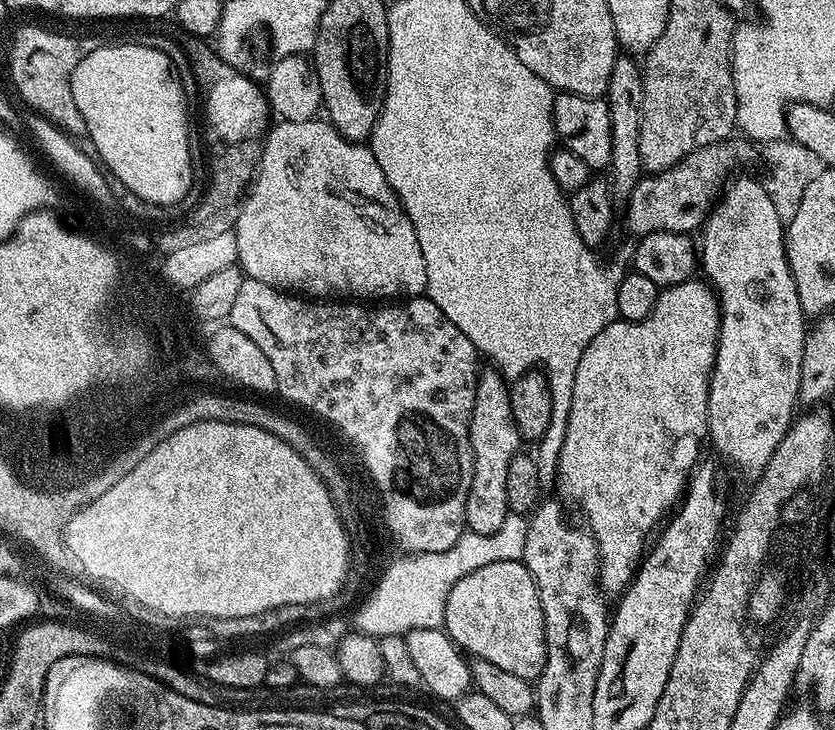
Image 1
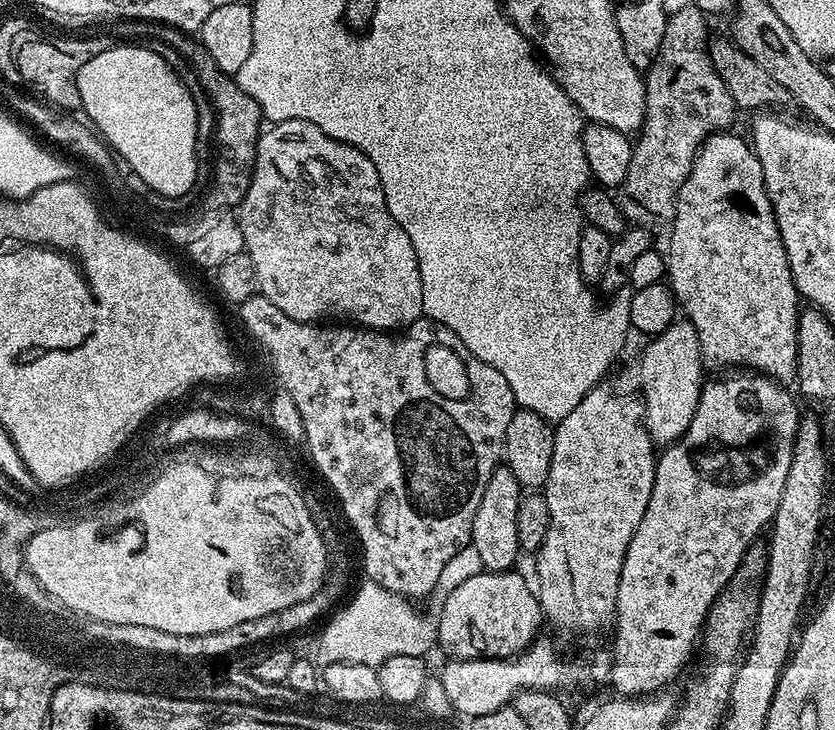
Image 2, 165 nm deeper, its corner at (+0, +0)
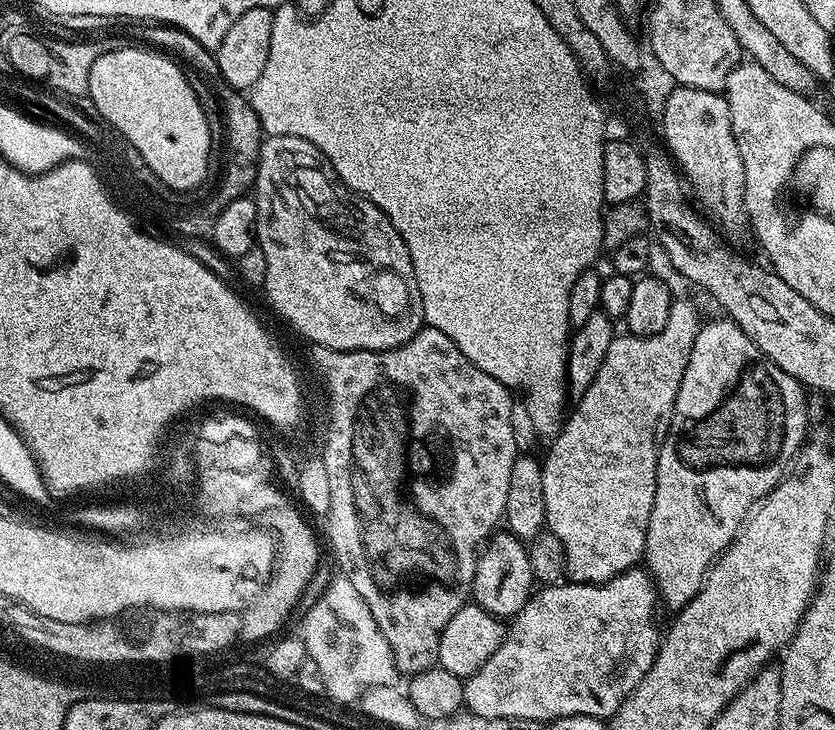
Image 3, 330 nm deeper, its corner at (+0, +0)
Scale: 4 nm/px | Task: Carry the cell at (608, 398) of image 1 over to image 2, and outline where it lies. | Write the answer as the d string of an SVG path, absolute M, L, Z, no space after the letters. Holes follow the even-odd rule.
M680 318L645 344L648 345L641 350L640 361L636 364L642 415L653 445L667 446L683 434L686 426L690 426L690 418L694 418L694 410L700 401L702 381L705 379L700 343L692 323L687 318Z

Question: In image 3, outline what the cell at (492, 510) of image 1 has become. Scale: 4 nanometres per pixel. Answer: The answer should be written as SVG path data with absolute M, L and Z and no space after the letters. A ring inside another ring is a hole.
M507 530L493 532L476 558L471 599L492 616L511 618L518 615L533 594L534 581L525 541Z

